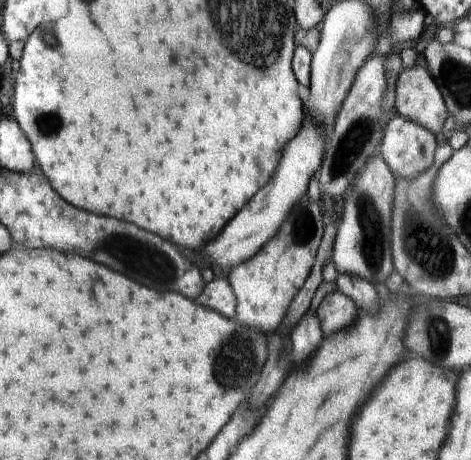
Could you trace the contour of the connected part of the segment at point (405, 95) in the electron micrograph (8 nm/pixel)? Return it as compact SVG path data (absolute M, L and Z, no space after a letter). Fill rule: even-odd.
M415 64L410 69L401 70L395 82L394 98L393 109L396 114L423 126L434 136L441 136L442 124L448 118L449 112L446 110L440 90L438 90L435 80L427 68Z

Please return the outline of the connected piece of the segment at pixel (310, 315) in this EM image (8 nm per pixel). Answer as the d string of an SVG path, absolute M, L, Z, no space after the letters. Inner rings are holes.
M308 311L295 324L290 334L290 342L292 342L292 354L296 364L300 364L304 358L308 358L312 354L312 348L316 348L322 340L322 332L320 332L320 322L317 313Z

